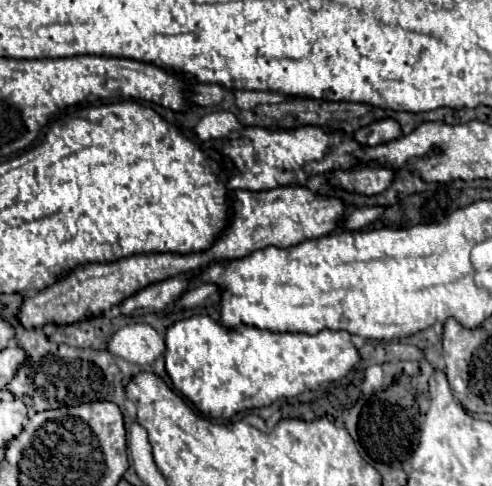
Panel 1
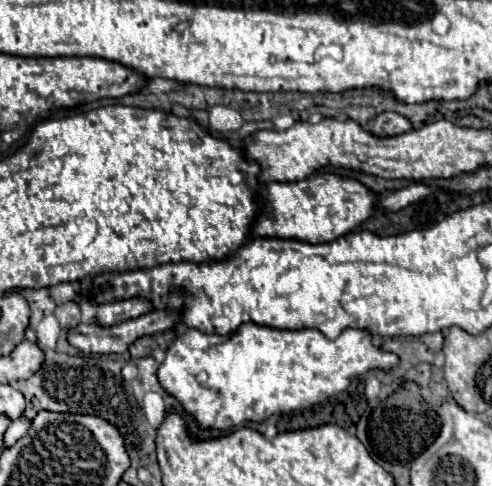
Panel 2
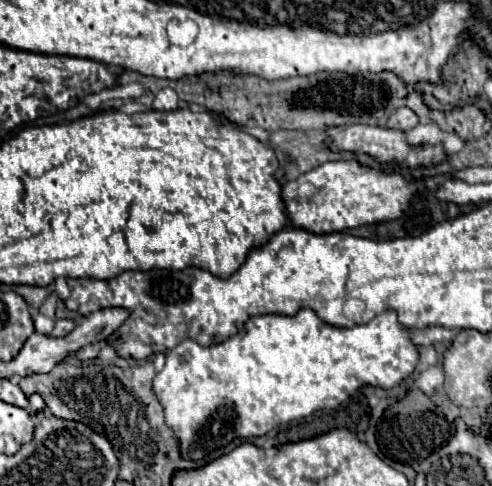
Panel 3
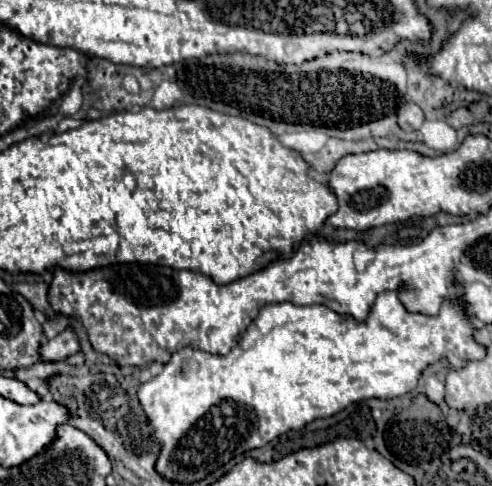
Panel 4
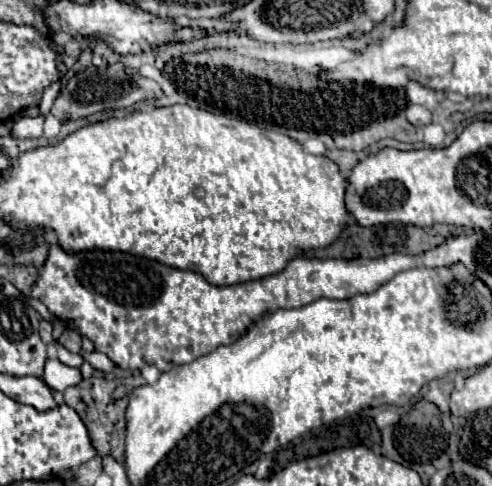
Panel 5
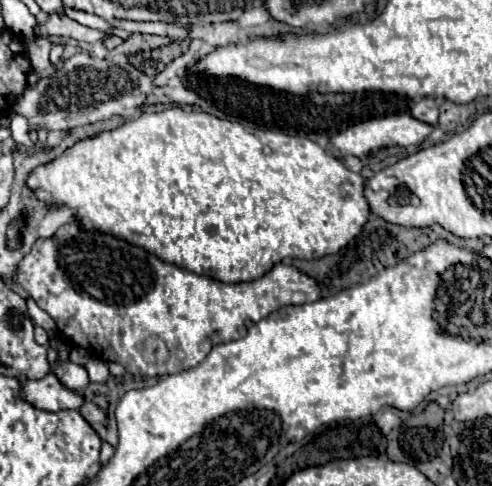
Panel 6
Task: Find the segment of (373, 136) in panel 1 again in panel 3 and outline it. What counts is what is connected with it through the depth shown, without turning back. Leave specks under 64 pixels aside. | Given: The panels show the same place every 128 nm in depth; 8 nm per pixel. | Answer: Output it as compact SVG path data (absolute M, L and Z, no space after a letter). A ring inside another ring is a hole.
M398 108L388 120L388 128L402 130L402 132L412 130L416 124L418 124L418 116L410 108Z

